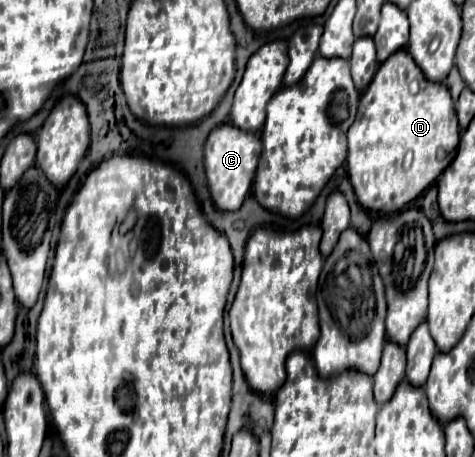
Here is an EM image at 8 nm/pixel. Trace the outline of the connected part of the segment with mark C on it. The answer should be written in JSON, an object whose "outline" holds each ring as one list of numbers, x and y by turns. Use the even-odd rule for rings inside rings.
{"outline":[[224,123,210,133,204,147,204,165,212,201,220,211,238,211,242,207,246,195,250,193,260,153,262,143,256,133,246,133,230,123]]}

